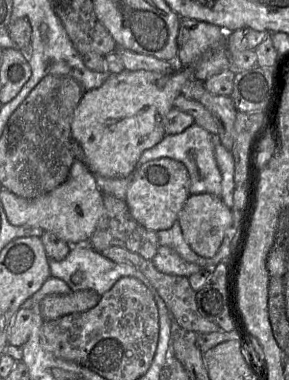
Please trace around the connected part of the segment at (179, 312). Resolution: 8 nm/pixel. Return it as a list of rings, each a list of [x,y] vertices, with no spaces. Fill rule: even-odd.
[[[113,246],[101,254],[117,264],[127,264],[139,270],[157,290],[164,301],[171,317],[176,324],[189,333],[212,333],[221,331],[218,325],[201,316],[196,305],[196,292],[192,289],[189,280],[184,276],[175,276],[158,271],[151,260],[146,260],[137,253],[125,248]]]

